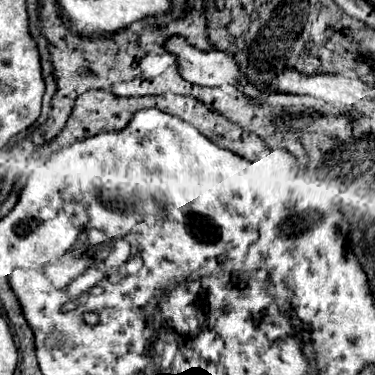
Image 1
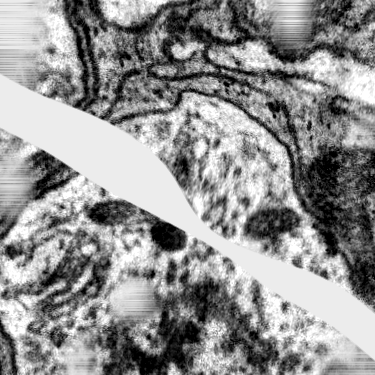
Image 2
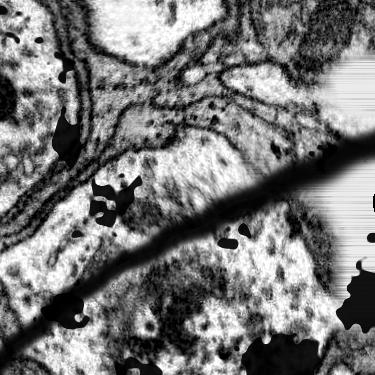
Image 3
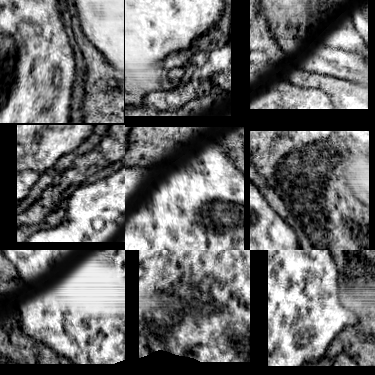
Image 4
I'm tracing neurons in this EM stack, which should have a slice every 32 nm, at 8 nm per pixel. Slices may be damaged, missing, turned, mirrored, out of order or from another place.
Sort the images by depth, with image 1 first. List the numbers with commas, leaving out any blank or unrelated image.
1, 2, 3, 4

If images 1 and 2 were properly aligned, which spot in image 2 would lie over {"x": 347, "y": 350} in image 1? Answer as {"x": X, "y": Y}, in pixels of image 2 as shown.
{"x": 314, "y": 358}

